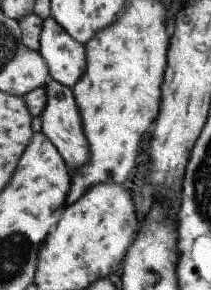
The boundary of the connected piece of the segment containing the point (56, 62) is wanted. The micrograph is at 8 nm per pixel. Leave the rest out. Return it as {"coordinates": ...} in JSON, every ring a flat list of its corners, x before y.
{"coordinates":[[50,16,42,22,37,52,46,64,49,77,61,86,71,90,82,77,85,68,84,44,70,38]]}

